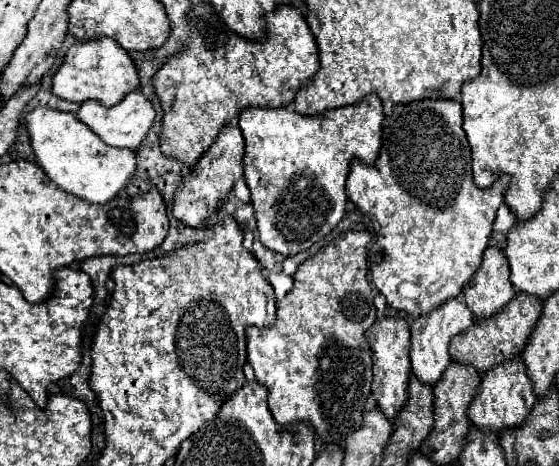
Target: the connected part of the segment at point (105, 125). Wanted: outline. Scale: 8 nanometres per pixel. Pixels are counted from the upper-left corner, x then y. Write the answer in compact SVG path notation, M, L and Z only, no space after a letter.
M127 93L123 97L123 101L119 101L115 107L103 107L97 101L85 101L81 103L77 117L81 123L85 123L103 143L111 145L111 147L123 147L123 149L137 149L139 143L145 139L147 131L153 125L155 119L155 109L153 105L139 93Z

